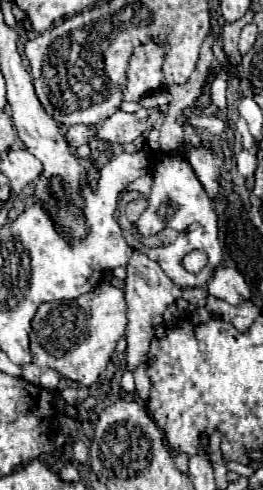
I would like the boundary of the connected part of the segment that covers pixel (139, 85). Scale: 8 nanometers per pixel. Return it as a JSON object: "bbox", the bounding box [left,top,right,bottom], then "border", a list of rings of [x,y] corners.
{"bbox":[123,42,167,102],"border":[[[147,42],[133,50],[123,90],[125,102],[139,102],[149,92],[163,88],[163,60],[167,50],[167,44],[157,42]]]}

